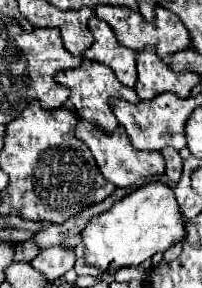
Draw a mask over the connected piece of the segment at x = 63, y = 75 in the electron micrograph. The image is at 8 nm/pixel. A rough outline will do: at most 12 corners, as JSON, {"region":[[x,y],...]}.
{"region":[[83,59],[55,81],[77,115],[105,133],[117,127],[109,97],[139,101],[107,65]]}

